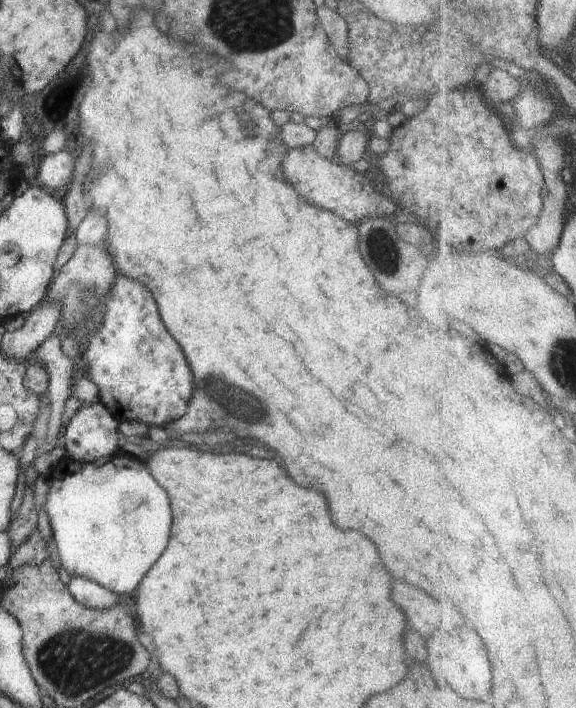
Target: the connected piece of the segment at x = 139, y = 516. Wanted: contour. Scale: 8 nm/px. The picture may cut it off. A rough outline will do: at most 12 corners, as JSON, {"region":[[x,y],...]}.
{"region":[[66,456],[44,504],[61,566],[120,596],[168,546],[144,461]]}

